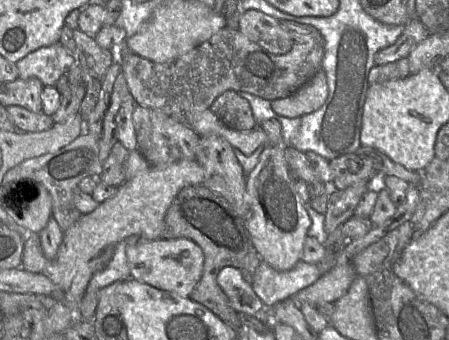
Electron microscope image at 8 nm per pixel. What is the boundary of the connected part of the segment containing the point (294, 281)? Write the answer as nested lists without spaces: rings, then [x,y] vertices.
[[[303,260],[288,271],[277,271],[262,261],[250,285],[263,302],[265,307],[262,312],[264,312],[311,286],[321,276],[318,265],[306,263]]]

